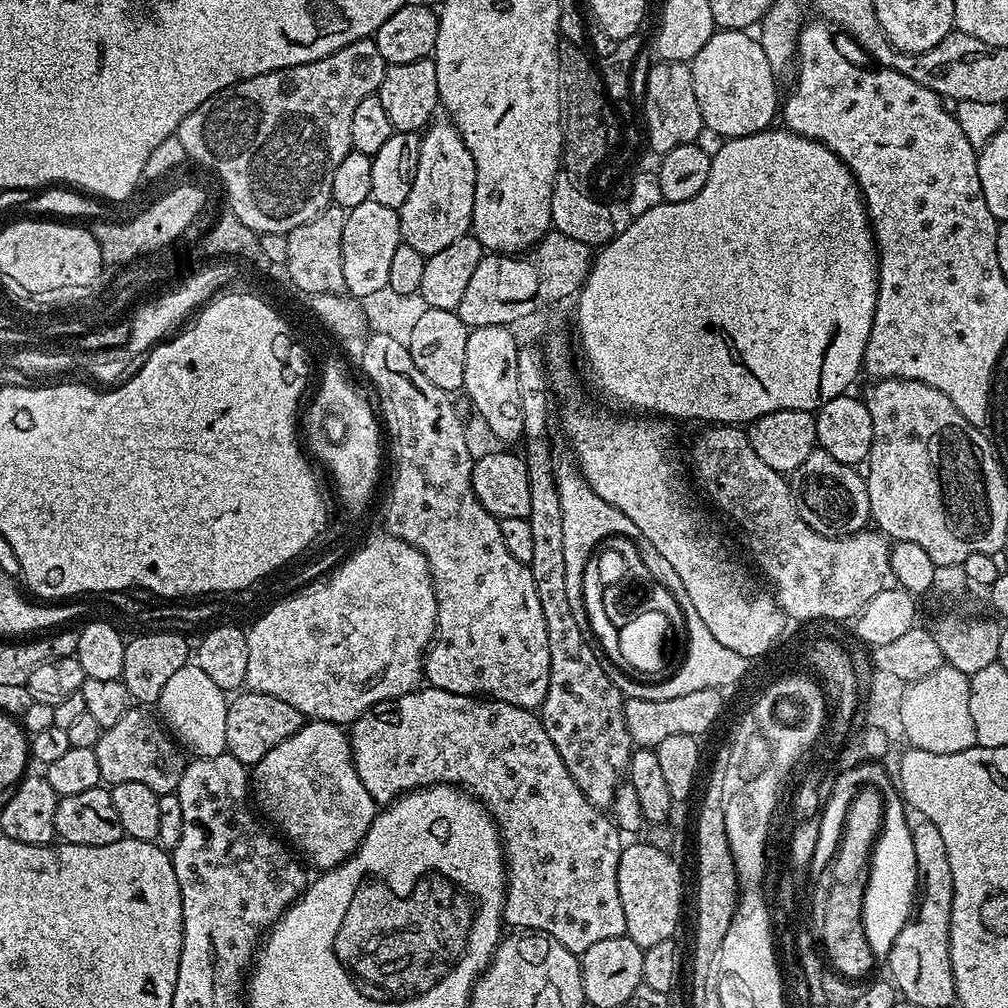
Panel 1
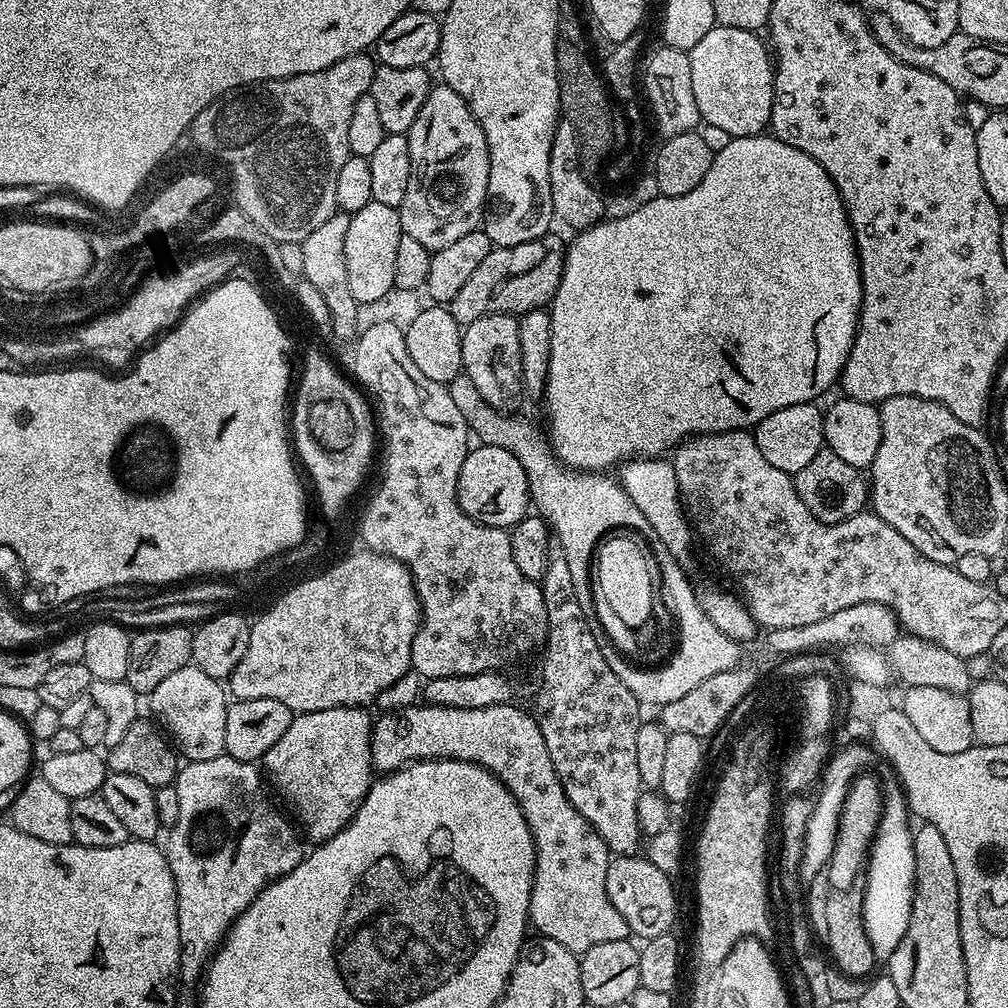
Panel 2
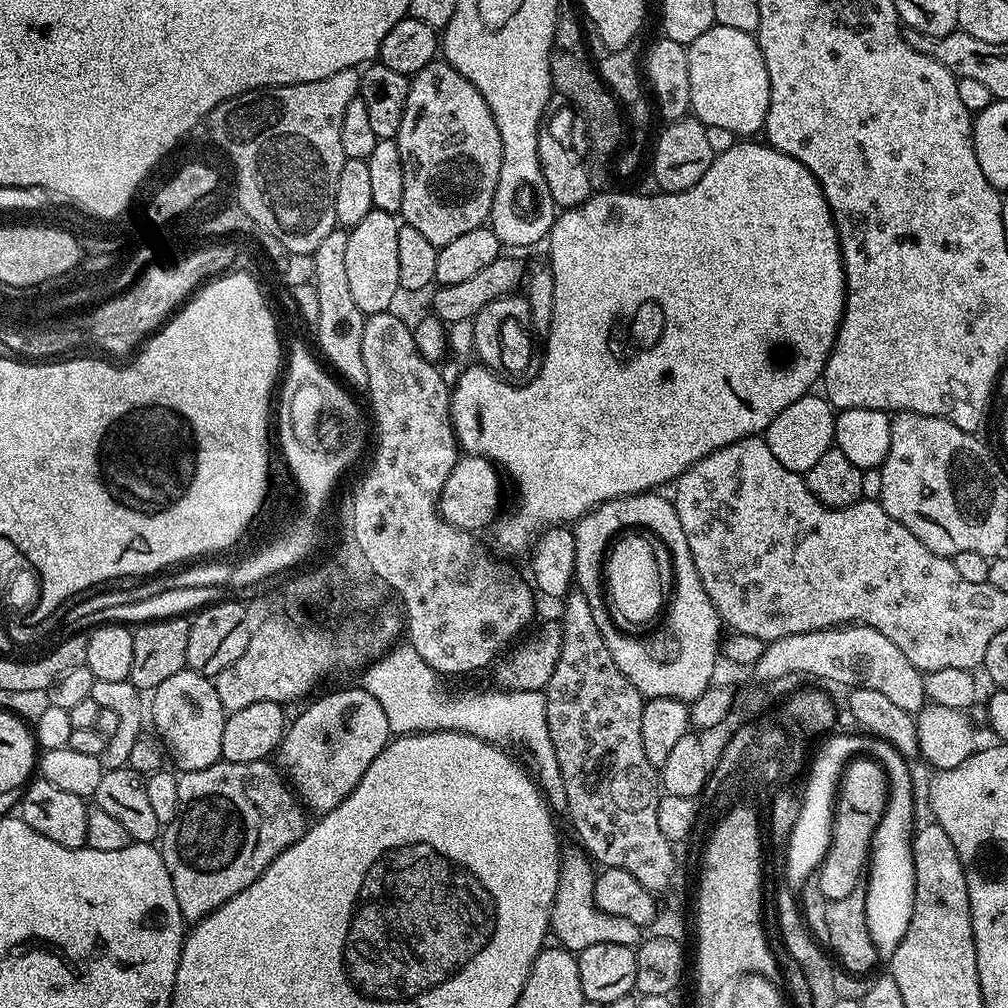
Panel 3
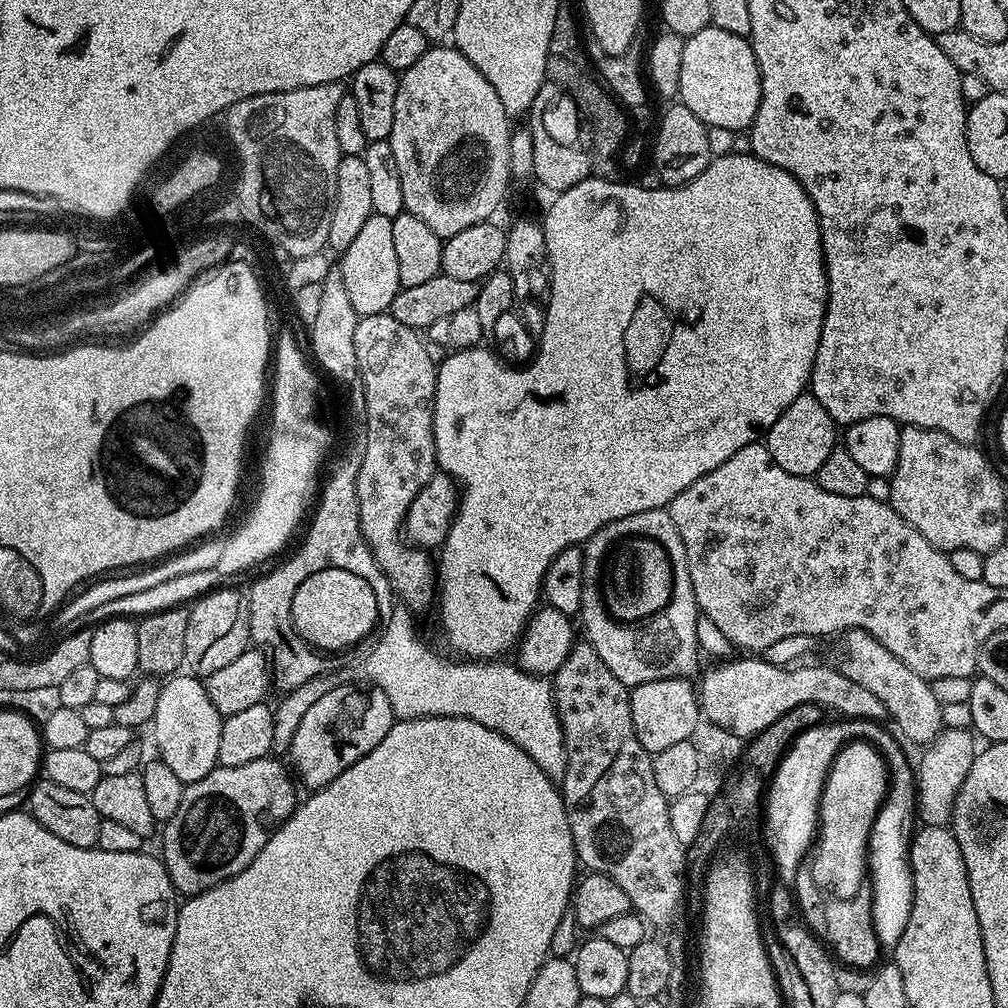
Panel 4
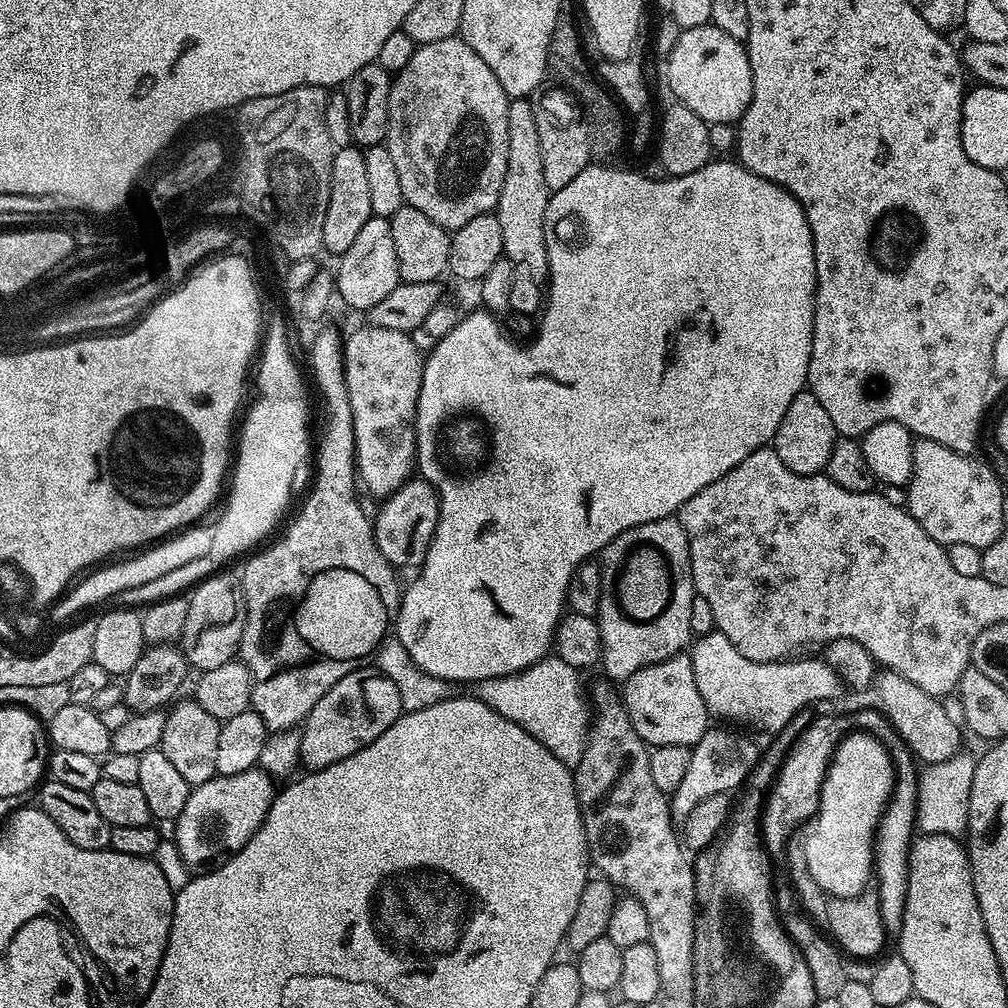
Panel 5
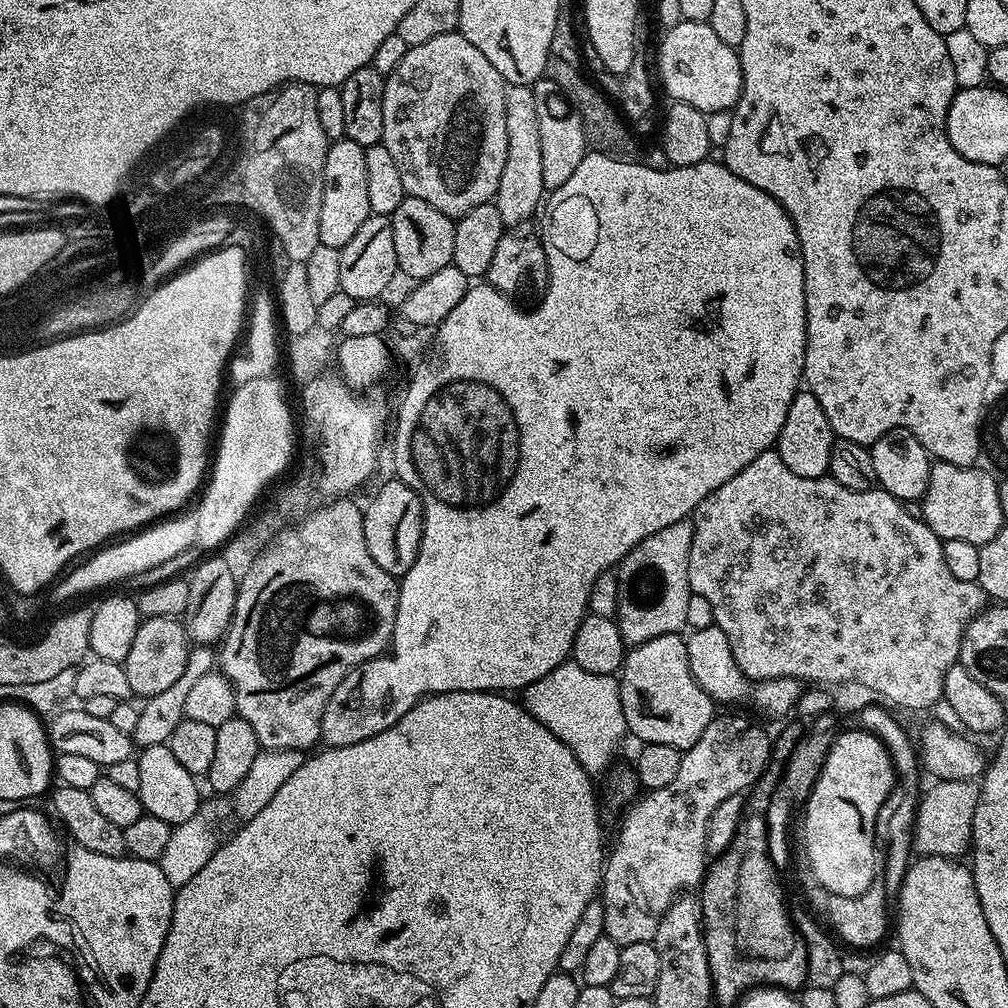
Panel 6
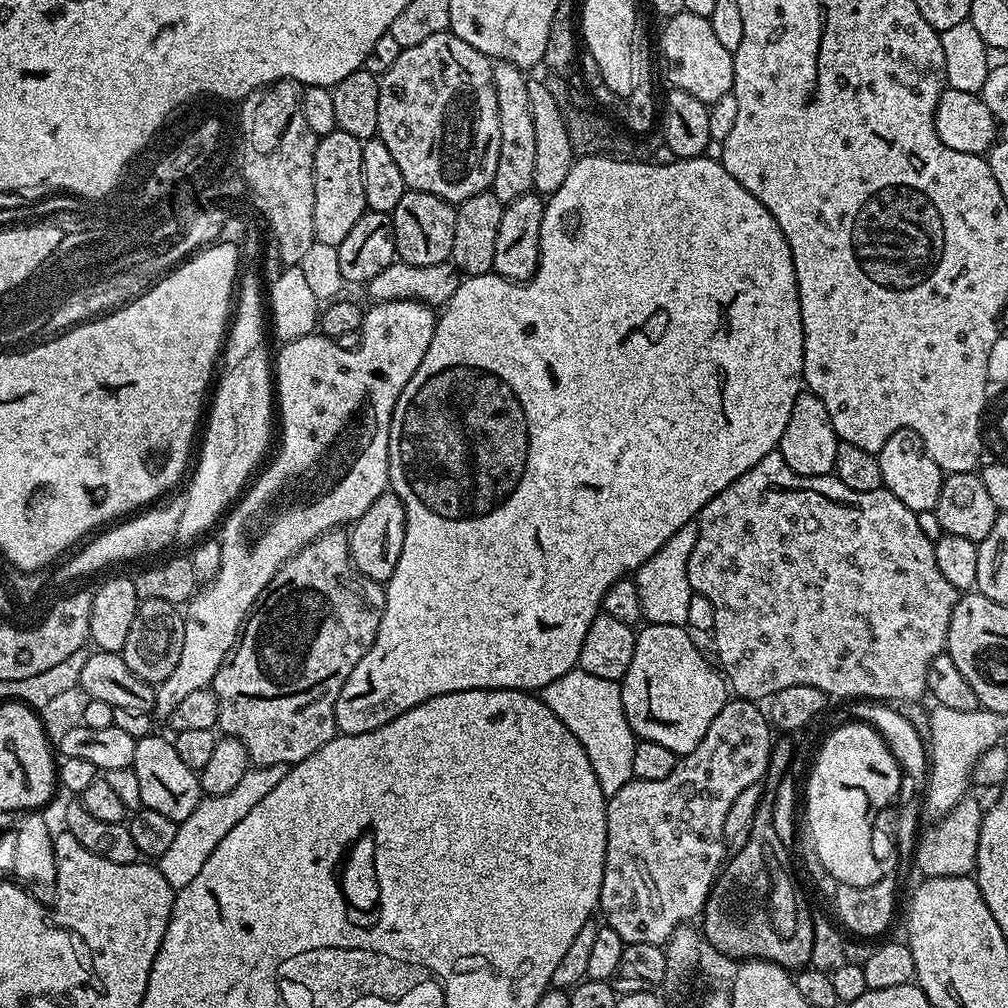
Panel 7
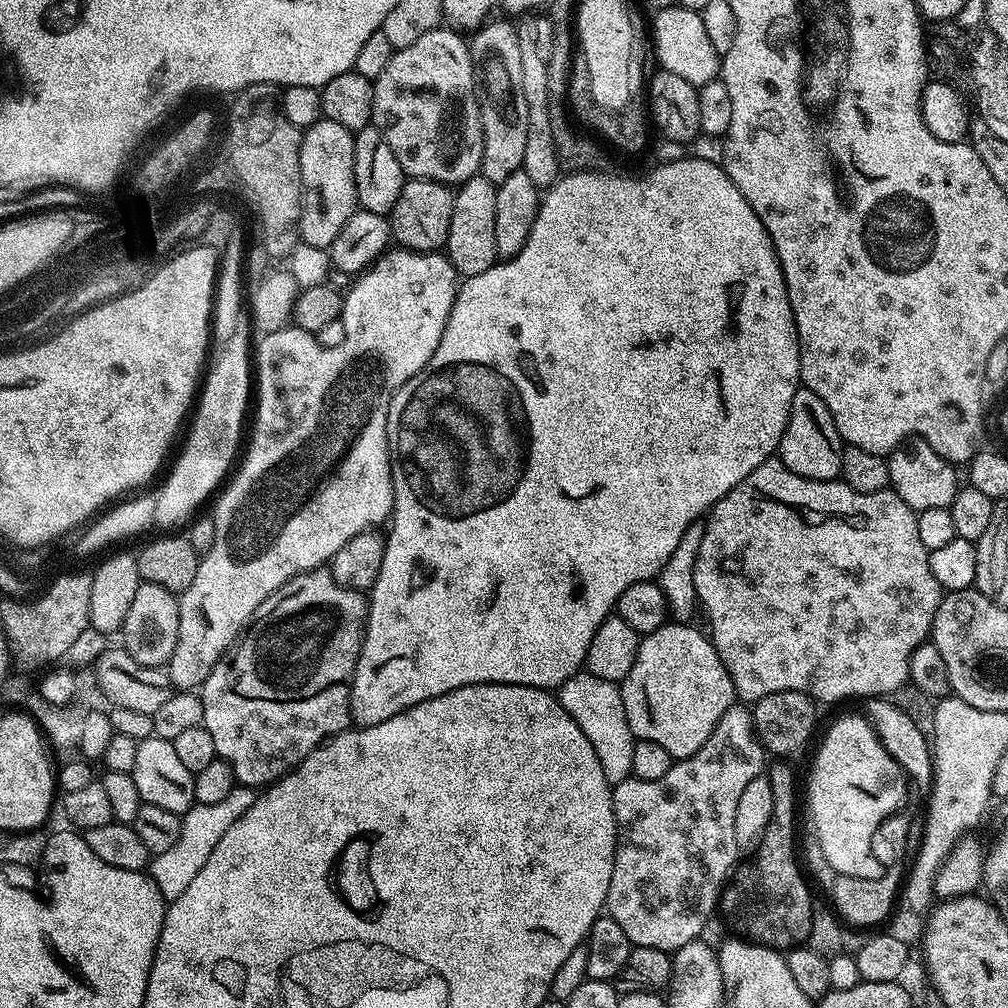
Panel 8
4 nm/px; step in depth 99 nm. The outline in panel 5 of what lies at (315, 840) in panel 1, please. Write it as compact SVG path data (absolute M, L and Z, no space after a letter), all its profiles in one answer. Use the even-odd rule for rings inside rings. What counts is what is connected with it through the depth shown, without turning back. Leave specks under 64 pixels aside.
M365 666L346 674L310 710L298 732L300 762L305 769L315 770L334 766L342 758L350 758L362 750L374 738L378 738L402 714L398 686L386 678L383 672L372 666Z

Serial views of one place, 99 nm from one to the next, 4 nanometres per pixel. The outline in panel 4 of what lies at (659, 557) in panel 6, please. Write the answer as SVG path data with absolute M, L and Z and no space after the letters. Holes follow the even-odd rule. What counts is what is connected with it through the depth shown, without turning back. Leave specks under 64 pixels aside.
M667 508L642 510L642 514L630 514L602 526L602 530L584 541L582 551L582 606L578 613L579 623L584 623L582 636L590 646L594 646L594 650L598 650L598 658L606 662L606 667L614 673L614 678L618 678L618 682L631 690L639 684L658 682L662 678L695 677L696 667L700 664L702 613L694 598L694 586L690 586L686 546L682 546L682 534L678 534L678 526L674 526L674 518L670 518ZM630 536L648 536L651 540L662 542L662 546L670 550L670 558L674 564L674 594L670 602L655 616L649 616L643 622L621 622L617 619L610 611L605 589L604 592L600 589L600 583L603 580L605 583L606 565L614 549Z

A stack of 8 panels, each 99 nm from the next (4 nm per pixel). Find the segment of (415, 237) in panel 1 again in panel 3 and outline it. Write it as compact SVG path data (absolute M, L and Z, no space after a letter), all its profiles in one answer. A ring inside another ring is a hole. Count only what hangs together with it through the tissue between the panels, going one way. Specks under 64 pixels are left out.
M433 62L411 77L406 94L406 110L402 114L402 126L395 138L402 154L402 206L399 215L403 223L414 226L440 249L446 242L454 242L461 234L489 223L494 202L494 190L498 190L498 174L502 170L502 134L498 134L498 122L486 106L486 98L474 90L474 86L458 70L446 62Z

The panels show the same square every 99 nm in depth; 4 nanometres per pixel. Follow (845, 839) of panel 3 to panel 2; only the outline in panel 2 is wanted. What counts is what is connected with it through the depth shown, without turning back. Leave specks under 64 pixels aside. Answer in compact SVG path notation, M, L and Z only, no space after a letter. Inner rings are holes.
M871 774L857 776L842 802L840 821L836 827L836 841L826 869L829 889L846 890L854 883L854 878L858 878L865 871L883 813L884 793L880 790L880 781Z

